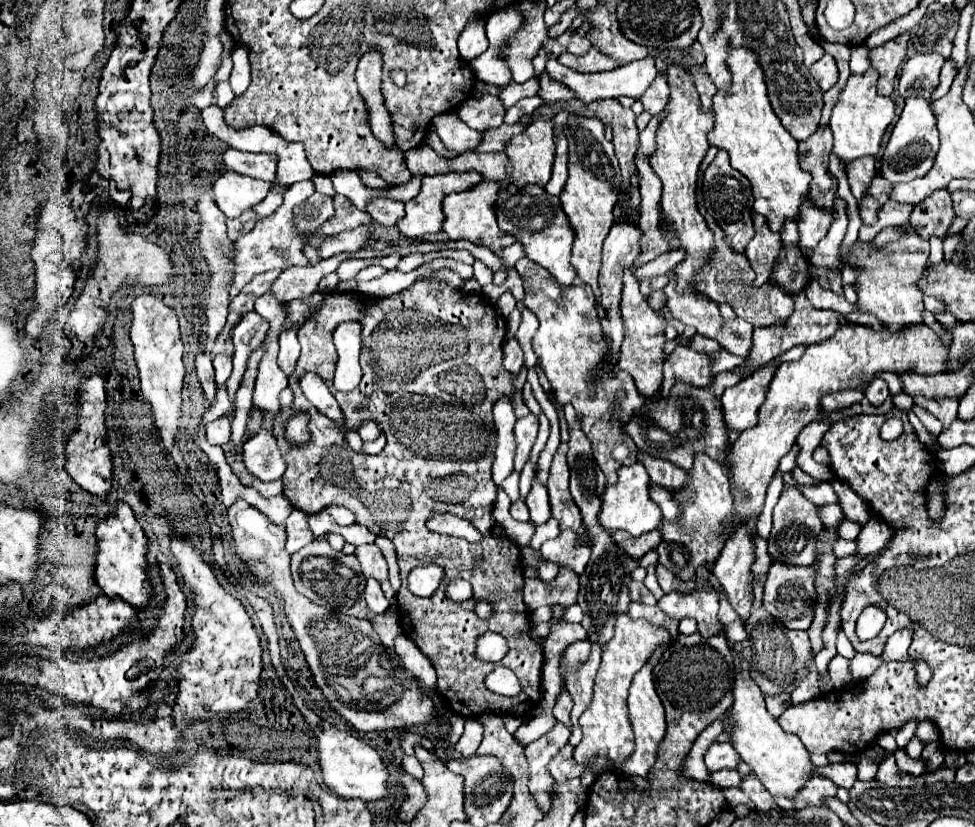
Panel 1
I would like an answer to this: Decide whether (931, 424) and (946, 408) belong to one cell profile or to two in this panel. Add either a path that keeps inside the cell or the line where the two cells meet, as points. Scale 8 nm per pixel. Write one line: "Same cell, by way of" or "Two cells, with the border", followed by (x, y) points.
Two cells, with the border (914, 405), (918, 405), (919, 407), (922, 407), (926, 412), (929, 412), (931, 415), (934, 415), (941, 422), (943, 429)

